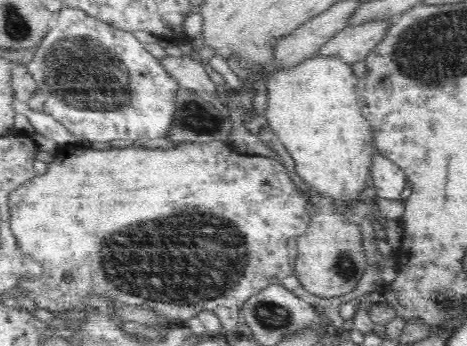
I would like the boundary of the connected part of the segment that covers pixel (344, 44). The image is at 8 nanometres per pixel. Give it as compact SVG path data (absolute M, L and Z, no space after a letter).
M392 18L370 20L358 26L347 26L337 32L317 52L320 56L335 56L346 64L364 61L369 52L386 36Z

